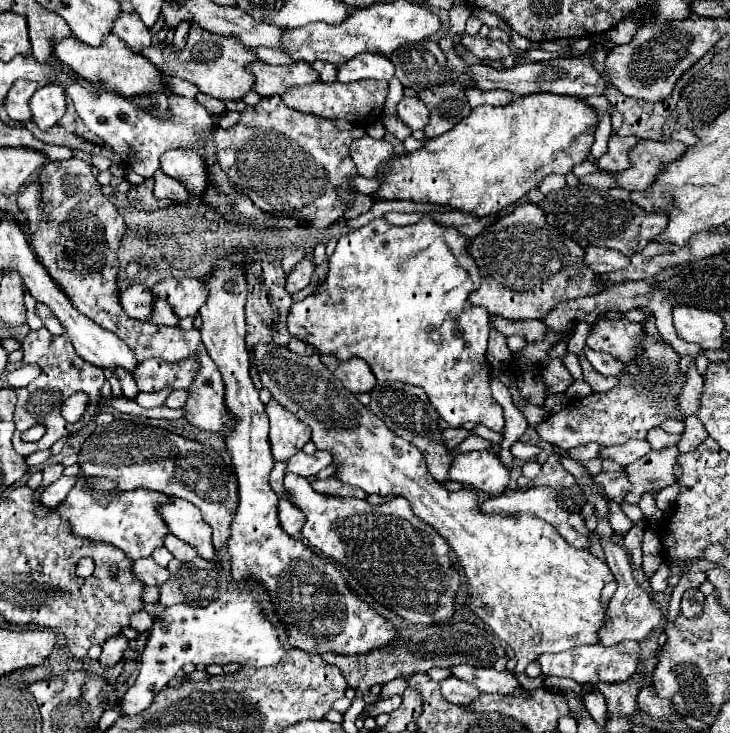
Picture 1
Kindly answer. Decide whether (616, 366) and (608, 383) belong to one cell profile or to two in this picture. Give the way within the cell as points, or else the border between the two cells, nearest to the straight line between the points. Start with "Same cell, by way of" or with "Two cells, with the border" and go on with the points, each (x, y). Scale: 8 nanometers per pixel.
Two cells, with the border (584, 354), (587, 357), (587, 360), (593, 365), (593, 368), (595, 368), (595, 370), (599, 372), (599, 374), (602, 374), (606, 377), (616, 377)

